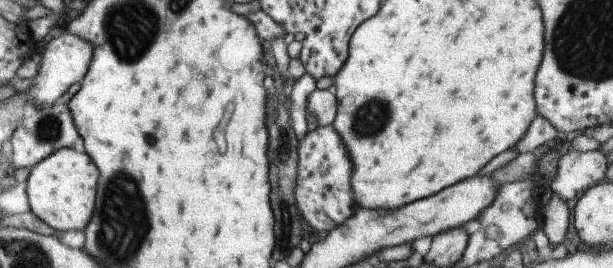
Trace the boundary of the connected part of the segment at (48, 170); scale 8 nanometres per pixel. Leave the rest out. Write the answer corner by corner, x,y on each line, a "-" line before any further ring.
72,147
60,148
40,160
26,178
26,198
30,211
50,228
59,231
79,231
86,226
94,210
98,170
85,153

